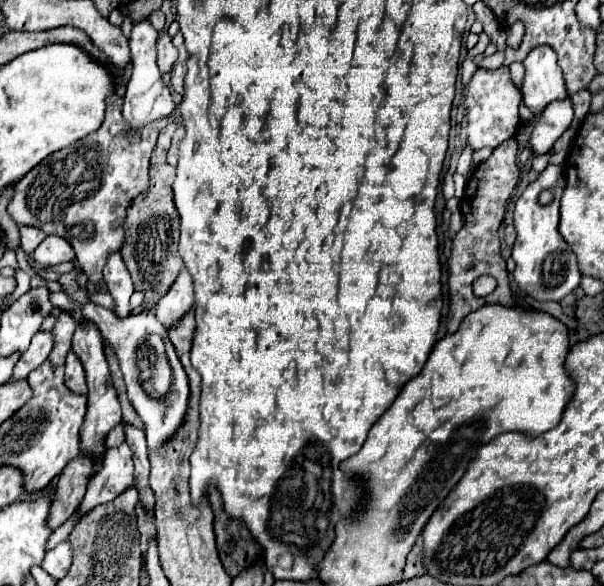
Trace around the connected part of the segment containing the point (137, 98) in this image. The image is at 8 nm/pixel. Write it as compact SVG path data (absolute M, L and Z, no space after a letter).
M148 20L134 22L132 34L130 34L130 50L132 50L132 78L126 88L124 96L124 118L130 122L132 128L142 128L144 124L156 120L156 118L166 118L168 114L174 112L174 100L172 92L168 86L162 82L162 74L156 66L156 40L158 32Z

